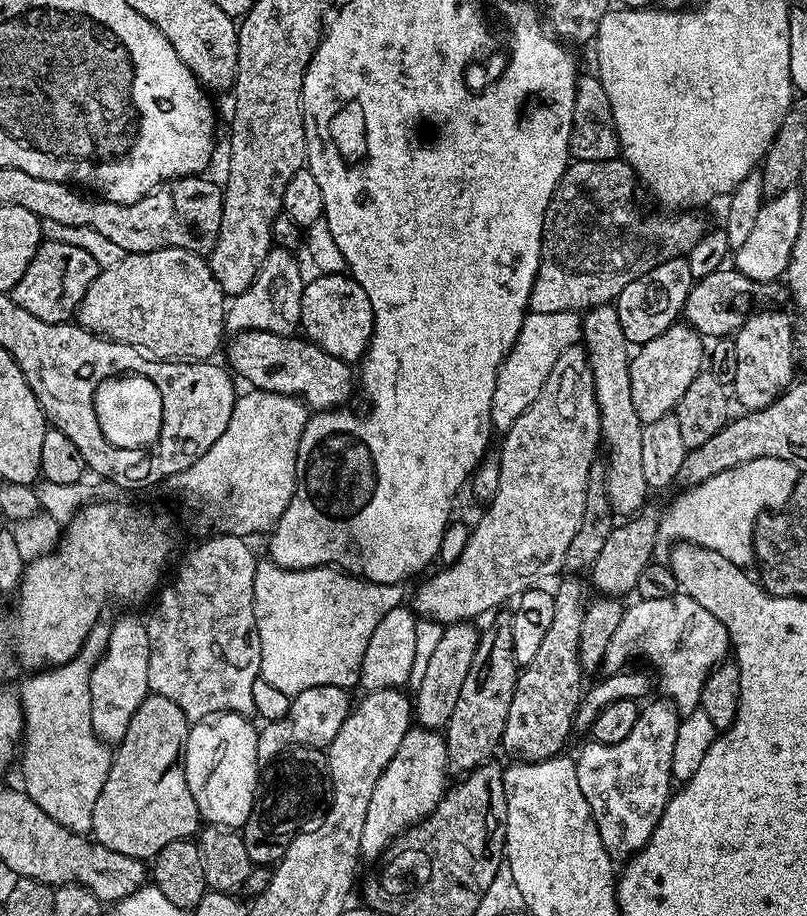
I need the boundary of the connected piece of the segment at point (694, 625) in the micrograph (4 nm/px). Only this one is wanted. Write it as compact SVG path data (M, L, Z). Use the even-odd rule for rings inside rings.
M683 594L653 600L637 599L635 603L632 605L629 603L625 607L622 622L618 622L614 634L610 634L610 643L606 646L606 656L602 665L603 671L608 674L619 672L629 667L628 660L640 660L645 656L652 663L651 671L658 681L658 688L665 692L661 693L673 704L681 717L688 716L700 707L702 686L706 678L717 666L725 663L727 656L724 655L729 655L730 645L726 626L722 626L722 622L718 622L718 618L710 614L710 610L698 606L694 598Z

